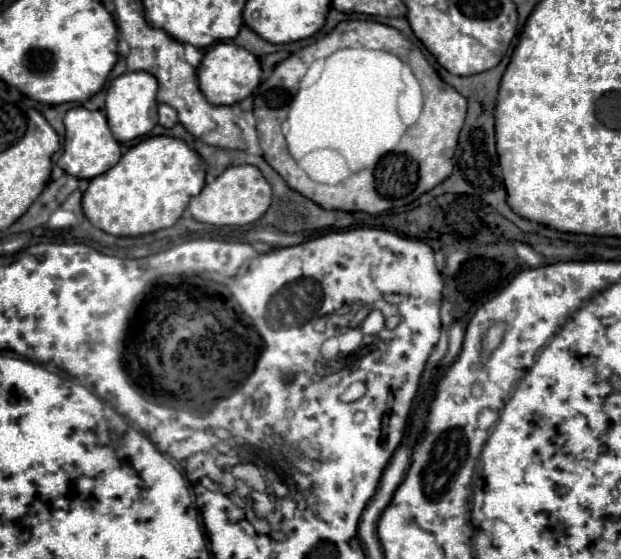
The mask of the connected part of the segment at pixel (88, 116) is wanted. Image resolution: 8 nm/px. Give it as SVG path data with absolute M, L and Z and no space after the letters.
M84 106L70 108L64 116L64 126L66 126L66 138L64 138L64 152L58 160L58 166L76 176L76 178L94 178L110 170L114 164L118 164L122 152L118 140L112 136L104 112L90 112Z

